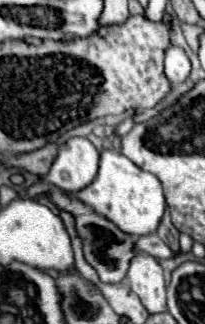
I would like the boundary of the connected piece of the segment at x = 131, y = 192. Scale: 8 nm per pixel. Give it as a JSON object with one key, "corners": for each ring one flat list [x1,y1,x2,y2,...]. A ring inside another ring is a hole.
{"corners":[[103,150,97,178,87,188,71,196,95,208,101,216,109,218,113,224,117,224,123,232,131,236,155,234,165,212,165,196,157,176,141,170,117,150]]}

